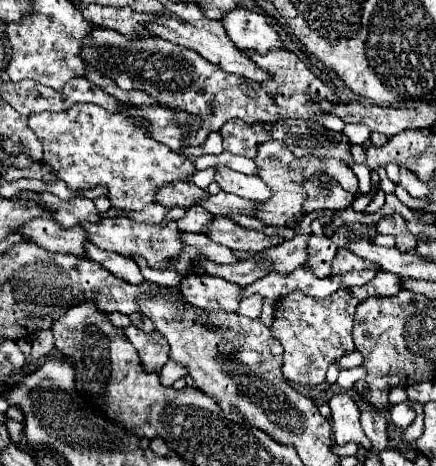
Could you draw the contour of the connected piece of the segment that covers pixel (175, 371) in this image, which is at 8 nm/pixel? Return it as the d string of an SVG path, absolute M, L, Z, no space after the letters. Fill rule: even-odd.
M168 360L164 364L164 368L160 370L160 384L162 386L172 386L174 380L178 378L184 378L188 374L188 370L182 366L182 364L174 364L172 360Z

